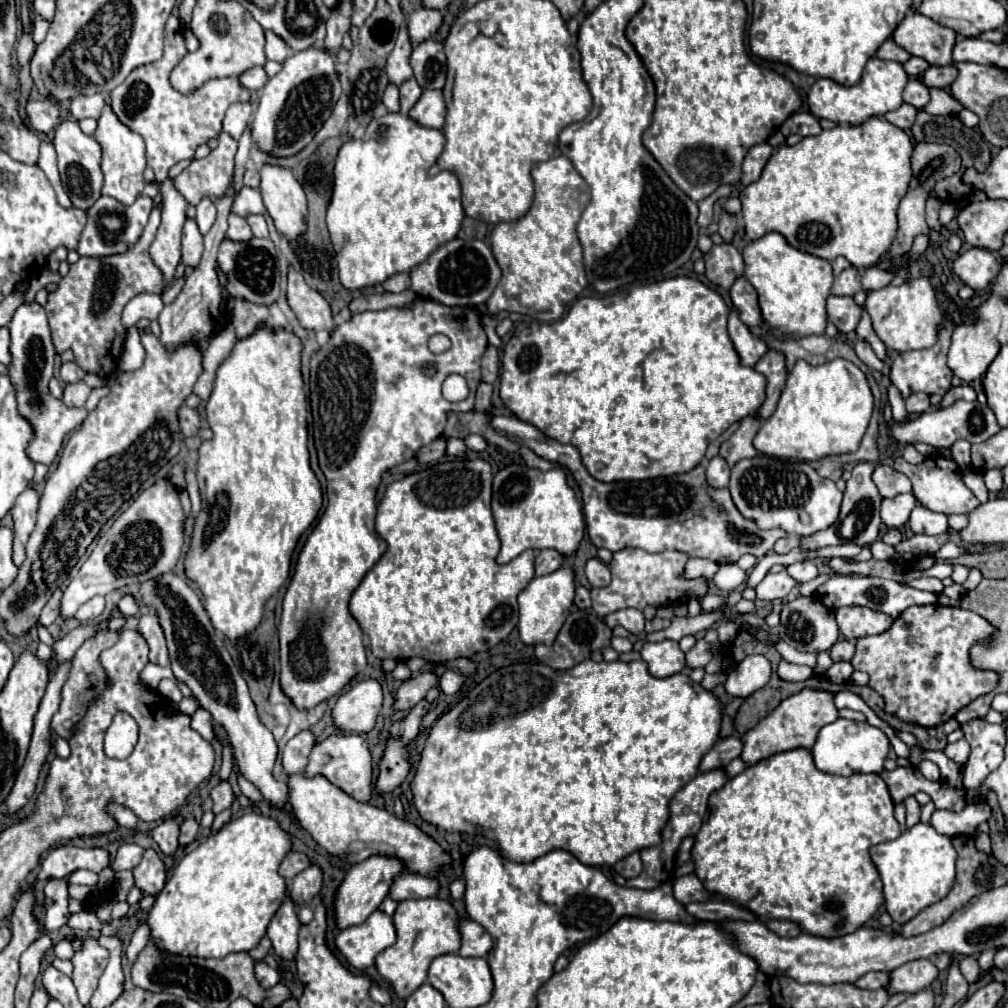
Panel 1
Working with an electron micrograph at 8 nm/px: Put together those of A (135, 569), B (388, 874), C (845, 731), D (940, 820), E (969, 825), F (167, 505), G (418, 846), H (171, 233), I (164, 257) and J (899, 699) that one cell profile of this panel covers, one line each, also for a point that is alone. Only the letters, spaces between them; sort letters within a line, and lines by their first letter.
A F
B
C
D E
G
H I
J

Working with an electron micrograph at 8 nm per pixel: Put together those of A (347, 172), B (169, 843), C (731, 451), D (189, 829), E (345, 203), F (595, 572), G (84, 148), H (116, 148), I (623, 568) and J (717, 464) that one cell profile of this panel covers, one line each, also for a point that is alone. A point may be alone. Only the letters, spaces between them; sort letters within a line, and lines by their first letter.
A E
B
C
D
F
G
H
I
J

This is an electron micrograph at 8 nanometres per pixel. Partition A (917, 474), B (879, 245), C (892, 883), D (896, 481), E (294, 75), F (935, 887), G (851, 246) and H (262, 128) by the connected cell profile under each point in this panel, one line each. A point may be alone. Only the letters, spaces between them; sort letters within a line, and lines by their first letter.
A
B G
C F
D
E H

